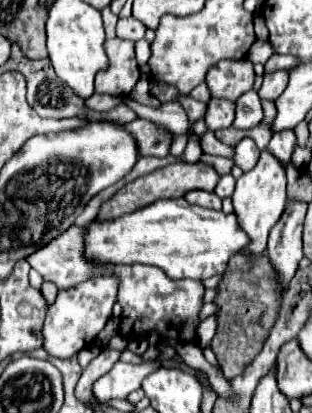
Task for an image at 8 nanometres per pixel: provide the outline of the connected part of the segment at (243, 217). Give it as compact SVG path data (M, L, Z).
M262 152L258 164L250 172L244 172L238 178L232 202L234 202L236 220L238 220L240 228L250 238L248 246L242 248L240 254L244 254L244 256L262 256L264 250L266 250L268 232L280 220L280 216L284 212L284 206L286 206L286 174L284 174L284 166L274 156L270 156L268 152Z

